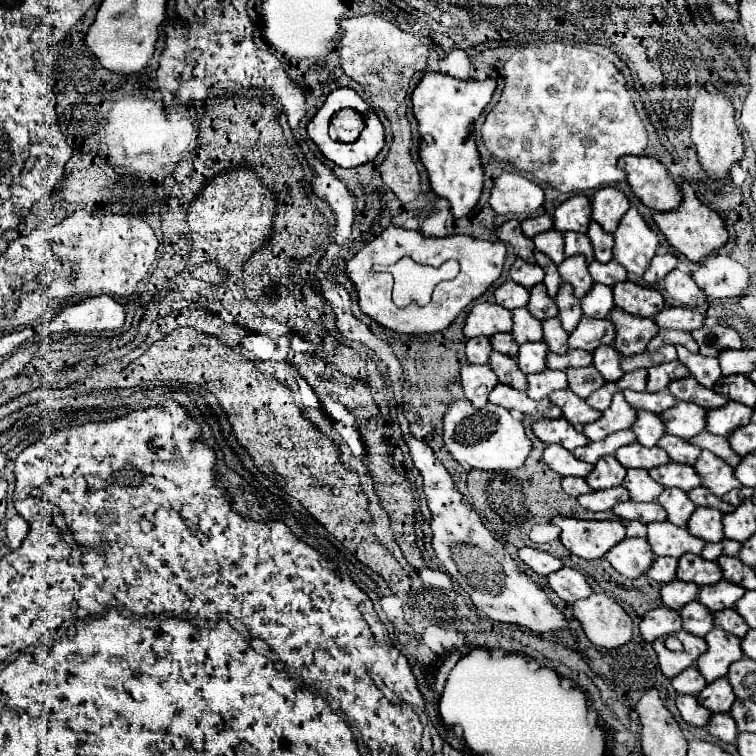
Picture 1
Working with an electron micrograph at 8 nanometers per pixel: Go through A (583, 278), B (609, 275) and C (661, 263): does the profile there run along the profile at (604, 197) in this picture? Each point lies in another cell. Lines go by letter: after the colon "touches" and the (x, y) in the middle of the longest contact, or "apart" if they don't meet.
A: apart
B: apart
C: apart

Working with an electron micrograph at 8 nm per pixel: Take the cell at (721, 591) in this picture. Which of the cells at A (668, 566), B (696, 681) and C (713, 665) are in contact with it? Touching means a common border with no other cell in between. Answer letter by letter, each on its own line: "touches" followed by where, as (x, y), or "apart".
A: apart
B: apart
C: apart

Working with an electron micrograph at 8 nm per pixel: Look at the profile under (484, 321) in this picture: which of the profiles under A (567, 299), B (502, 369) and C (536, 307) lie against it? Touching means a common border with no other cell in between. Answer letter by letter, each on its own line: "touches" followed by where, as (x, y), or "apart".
A: apart
B: apart
C: apart

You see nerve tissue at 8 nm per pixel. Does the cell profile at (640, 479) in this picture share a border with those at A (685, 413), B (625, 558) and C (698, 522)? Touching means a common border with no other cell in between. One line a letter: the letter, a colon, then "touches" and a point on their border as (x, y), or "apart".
A: apart
B: apart
C: apart

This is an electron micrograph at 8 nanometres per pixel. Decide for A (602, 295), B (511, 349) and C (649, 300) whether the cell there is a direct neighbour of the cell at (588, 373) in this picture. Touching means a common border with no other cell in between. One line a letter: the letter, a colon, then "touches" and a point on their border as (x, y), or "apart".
A: apart
B: apart
C: apart

